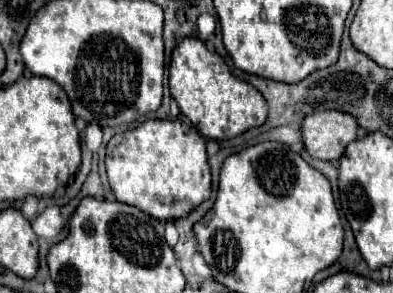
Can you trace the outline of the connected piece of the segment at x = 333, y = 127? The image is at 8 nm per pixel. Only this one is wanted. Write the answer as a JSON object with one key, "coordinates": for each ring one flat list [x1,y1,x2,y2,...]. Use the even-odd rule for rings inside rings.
{"coordinates":[[322,110,302,120,304,150,318,160,338,160,348,142,356,138,358,122,338,110]]}

